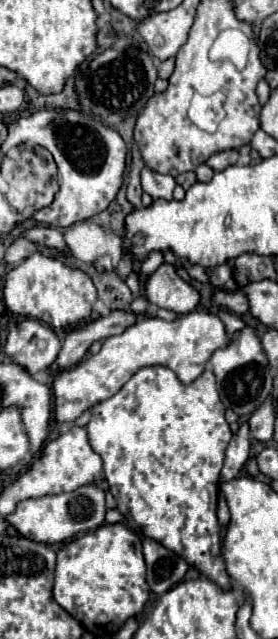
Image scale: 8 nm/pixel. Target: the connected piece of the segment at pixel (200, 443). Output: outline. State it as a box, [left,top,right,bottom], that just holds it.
[87,366,233,588]

